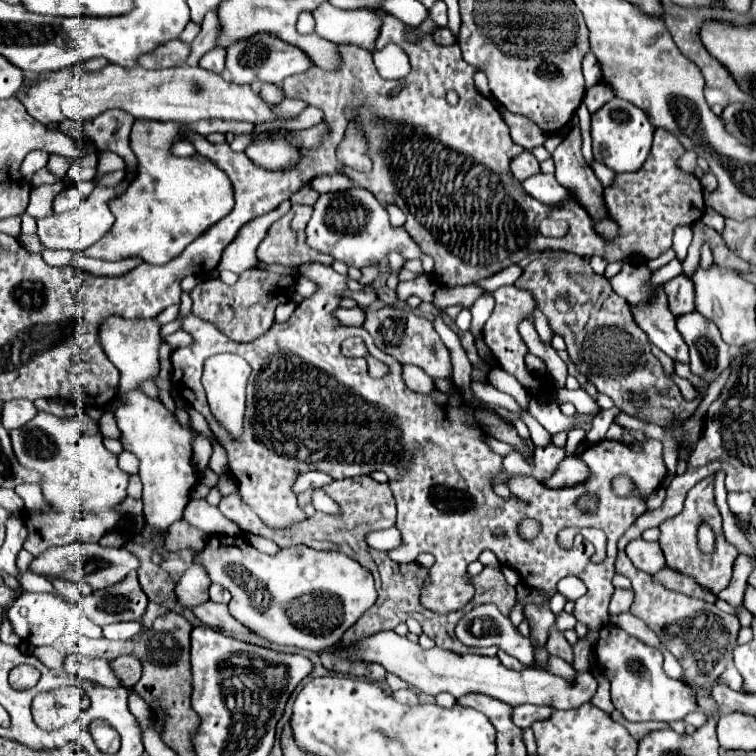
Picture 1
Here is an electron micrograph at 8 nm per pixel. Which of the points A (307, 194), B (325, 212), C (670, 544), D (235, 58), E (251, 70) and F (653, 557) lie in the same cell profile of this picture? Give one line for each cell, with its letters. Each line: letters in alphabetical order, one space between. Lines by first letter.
A
B
C
D E
F

